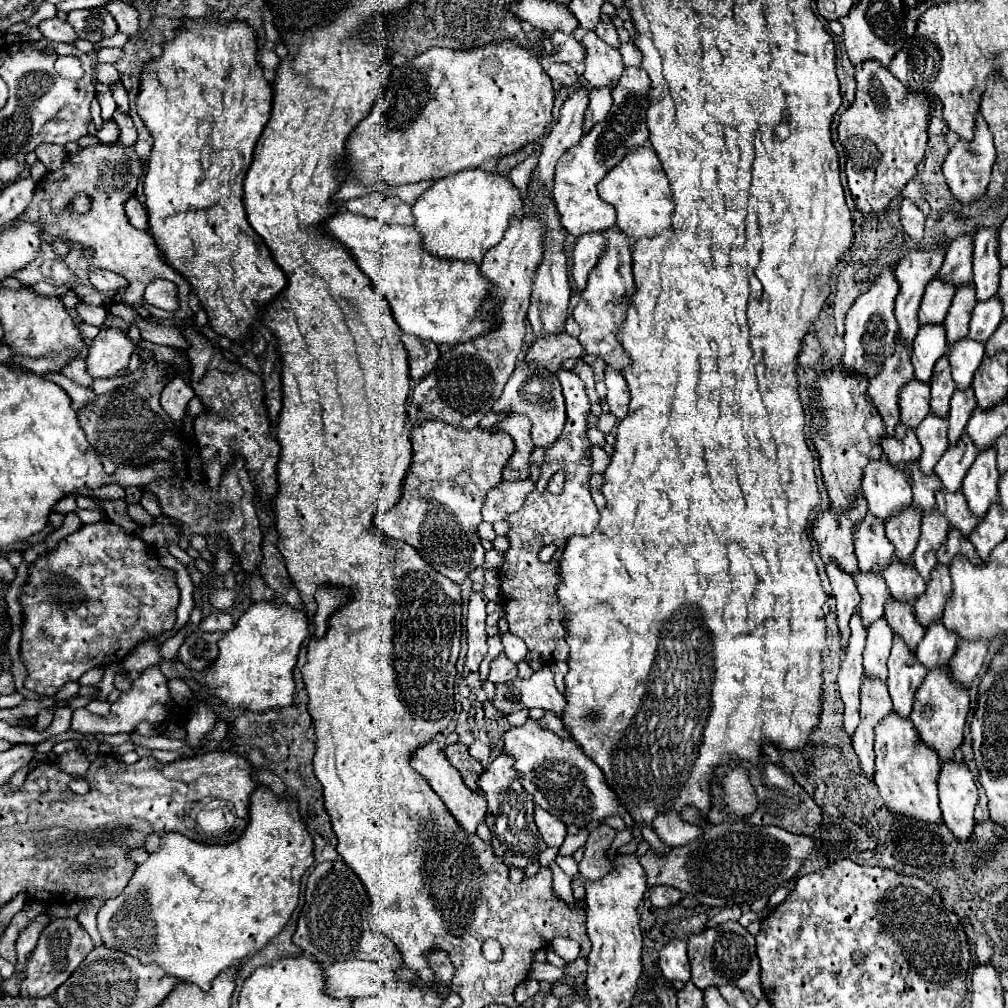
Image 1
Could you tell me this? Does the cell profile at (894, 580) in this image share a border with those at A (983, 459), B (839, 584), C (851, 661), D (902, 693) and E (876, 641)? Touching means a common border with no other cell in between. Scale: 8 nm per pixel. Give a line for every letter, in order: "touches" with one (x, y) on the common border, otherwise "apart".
A: apart
B: apart
C: apart
D: apart
E: apart

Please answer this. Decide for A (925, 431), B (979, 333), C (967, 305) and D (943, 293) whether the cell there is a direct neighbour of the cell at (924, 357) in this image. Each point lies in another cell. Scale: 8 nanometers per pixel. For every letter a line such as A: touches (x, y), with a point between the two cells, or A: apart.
A: apart
B: apart
C: touches (945, 334)
D: touches (931, 323)

